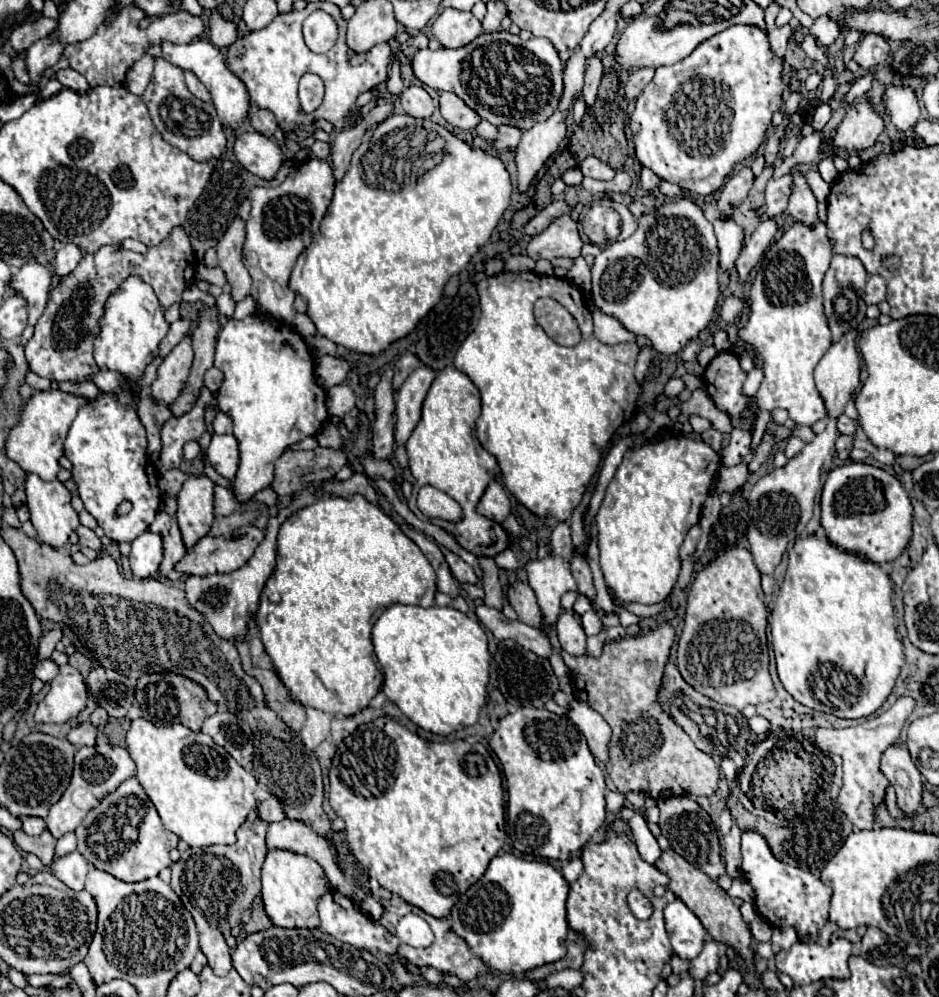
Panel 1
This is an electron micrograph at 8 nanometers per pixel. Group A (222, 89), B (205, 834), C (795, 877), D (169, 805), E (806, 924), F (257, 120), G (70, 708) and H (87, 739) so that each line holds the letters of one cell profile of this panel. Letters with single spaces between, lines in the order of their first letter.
A
B D
C E
F
G
H

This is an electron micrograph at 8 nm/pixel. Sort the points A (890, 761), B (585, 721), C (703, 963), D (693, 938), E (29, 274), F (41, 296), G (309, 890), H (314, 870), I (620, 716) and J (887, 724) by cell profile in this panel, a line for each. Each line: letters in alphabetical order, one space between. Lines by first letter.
A
B
C
D
E F
G H
I
J

